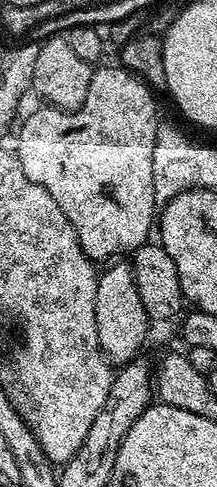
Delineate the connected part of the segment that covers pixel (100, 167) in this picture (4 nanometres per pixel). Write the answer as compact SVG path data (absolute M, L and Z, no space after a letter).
M107 66L104 70L96 69L92 73L89 92L78 110L68 112L42 108L43 110L33 111L19 130L19 150L17 149L17 157L25 176L29 176L33 184L41 184L41 188L45 188L45 192L57 200L61 212L65 212L72 228L77 232L77 240L85 256L96 264L107 264L138 250L152 237L157 222L153 148L161 119L155 115L156 95L140 78L115 66Z

